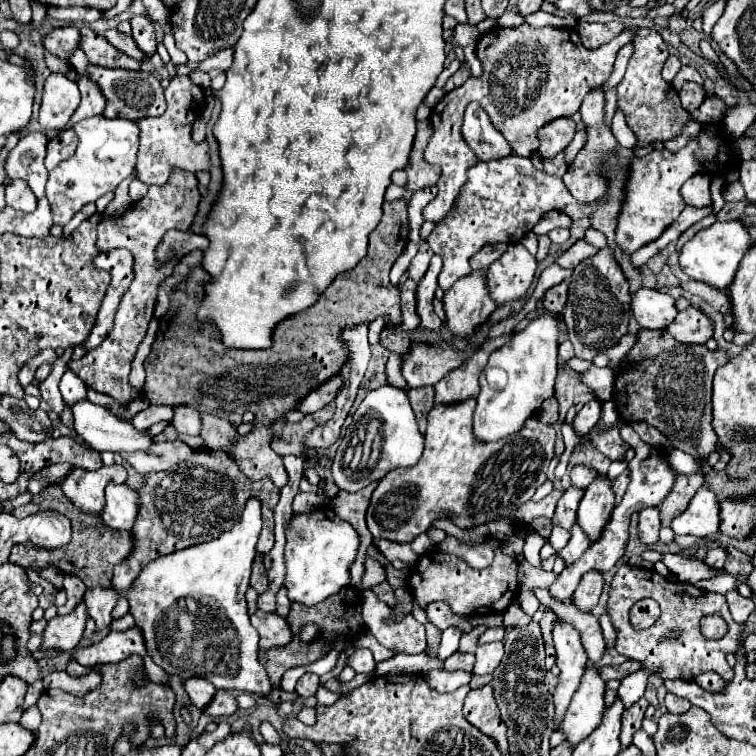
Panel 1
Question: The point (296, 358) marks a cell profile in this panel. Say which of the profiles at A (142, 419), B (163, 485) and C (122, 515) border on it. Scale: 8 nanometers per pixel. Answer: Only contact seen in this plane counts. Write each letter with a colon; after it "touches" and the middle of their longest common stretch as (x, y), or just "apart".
A: touches (162, 405)
B: touches (241, 470)
C: apart

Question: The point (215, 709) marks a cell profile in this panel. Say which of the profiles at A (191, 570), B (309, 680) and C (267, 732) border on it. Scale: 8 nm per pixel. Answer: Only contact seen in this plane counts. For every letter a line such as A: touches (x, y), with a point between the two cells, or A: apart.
A: touches (227, 690)
B: apart
C: apart

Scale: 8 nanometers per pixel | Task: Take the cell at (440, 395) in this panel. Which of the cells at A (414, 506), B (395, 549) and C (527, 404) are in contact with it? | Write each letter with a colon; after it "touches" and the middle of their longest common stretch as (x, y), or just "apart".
A: touches (455, 404)
B: apart
C: touches (486, 364)

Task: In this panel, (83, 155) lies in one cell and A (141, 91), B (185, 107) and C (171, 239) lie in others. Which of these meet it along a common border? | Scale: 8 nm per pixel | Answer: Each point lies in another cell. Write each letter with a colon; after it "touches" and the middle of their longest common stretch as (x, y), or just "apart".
A: touches (119, 117)
B: touches (138, 144)
C: apart

